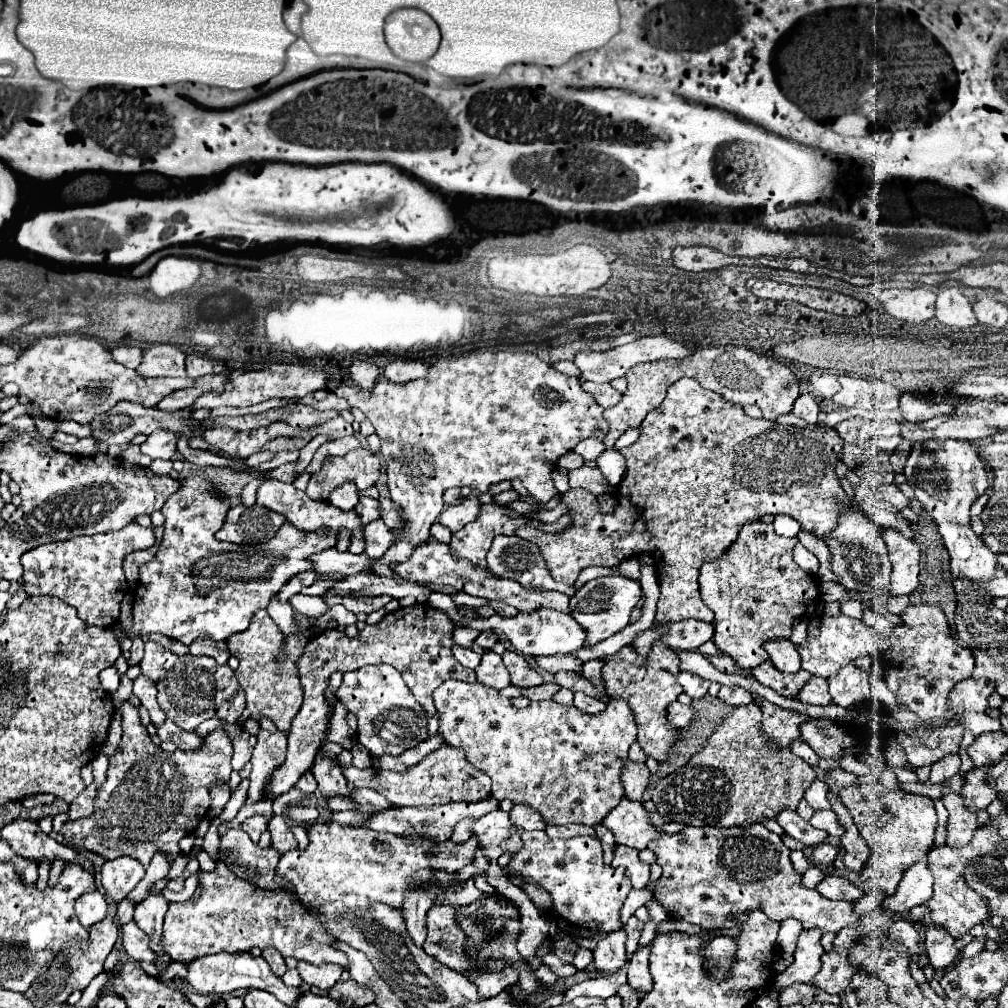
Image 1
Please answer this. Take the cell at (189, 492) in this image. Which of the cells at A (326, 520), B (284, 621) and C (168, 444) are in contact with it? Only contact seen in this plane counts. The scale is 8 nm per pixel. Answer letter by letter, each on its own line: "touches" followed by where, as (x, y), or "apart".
A: touches (310, 530)
B: touches (269, 600)
C: apart

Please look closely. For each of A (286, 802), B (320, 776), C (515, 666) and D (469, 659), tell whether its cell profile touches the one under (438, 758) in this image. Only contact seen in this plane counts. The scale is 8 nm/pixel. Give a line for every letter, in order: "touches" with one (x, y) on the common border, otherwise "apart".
A: apart
B: touches (344, 777)
C: apart
D: apart

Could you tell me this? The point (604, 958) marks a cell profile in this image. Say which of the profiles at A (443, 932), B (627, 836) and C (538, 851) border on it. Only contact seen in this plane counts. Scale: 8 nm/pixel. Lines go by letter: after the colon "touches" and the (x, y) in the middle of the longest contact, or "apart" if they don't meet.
A: apart
B: apart
C: touches (614, 931)

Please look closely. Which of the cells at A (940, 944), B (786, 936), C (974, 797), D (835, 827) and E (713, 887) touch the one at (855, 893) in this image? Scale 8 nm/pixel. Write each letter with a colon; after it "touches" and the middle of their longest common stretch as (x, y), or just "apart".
A: apart
B: apart
C: apart
D: apart
E: touches (831, 898)

